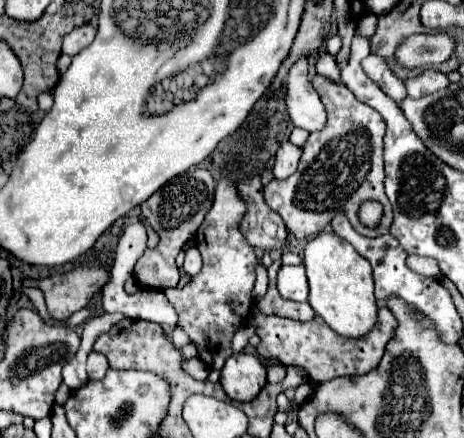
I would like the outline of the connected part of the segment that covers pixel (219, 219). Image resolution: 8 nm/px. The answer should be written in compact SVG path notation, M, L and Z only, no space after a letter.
M225 164L215 190L215 202L201 224L201 242L197 248L203 256L203 270L197 278L181 290L165 290L167 300L175 306L179 314L179 326L189 334L189 338L199 346L199 358L215 370L221 370L225 360L231 356L231 338L247 320L253 308L251 290L255 284L257 256L253 246L245 240L239 230L239 222L245 216L245 200L237 192L237 184L231 178L233 168Z

